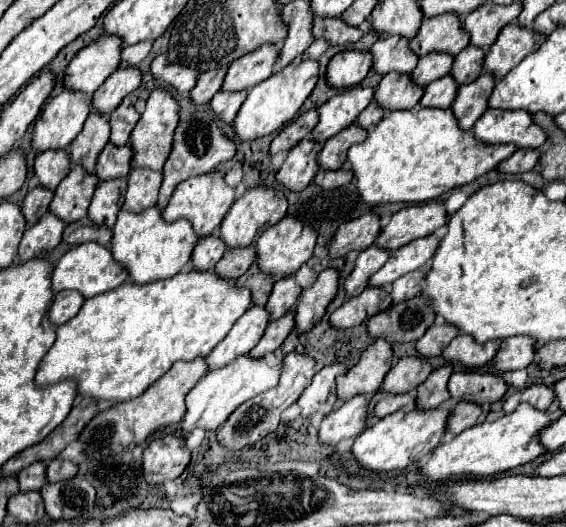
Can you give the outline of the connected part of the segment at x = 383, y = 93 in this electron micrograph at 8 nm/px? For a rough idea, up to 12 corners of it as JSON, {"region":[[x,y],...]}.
{"region":[[386,73],[374,93],[380,107],[412,109],[422,87],[410,73]]}

